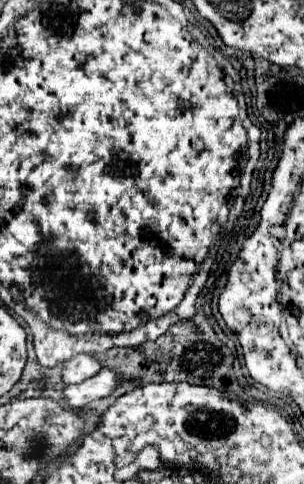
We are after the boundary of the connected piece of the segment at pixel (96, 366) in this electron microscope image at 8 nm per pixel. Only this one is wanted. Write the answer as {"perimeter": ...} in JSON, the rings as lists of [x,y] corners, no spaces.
{"perimeter":[[[76,355],[64,363],[62,379],[66,385],[82,383],[88,377],[94,377],[102,369],[102,363],[92,355]]]}

